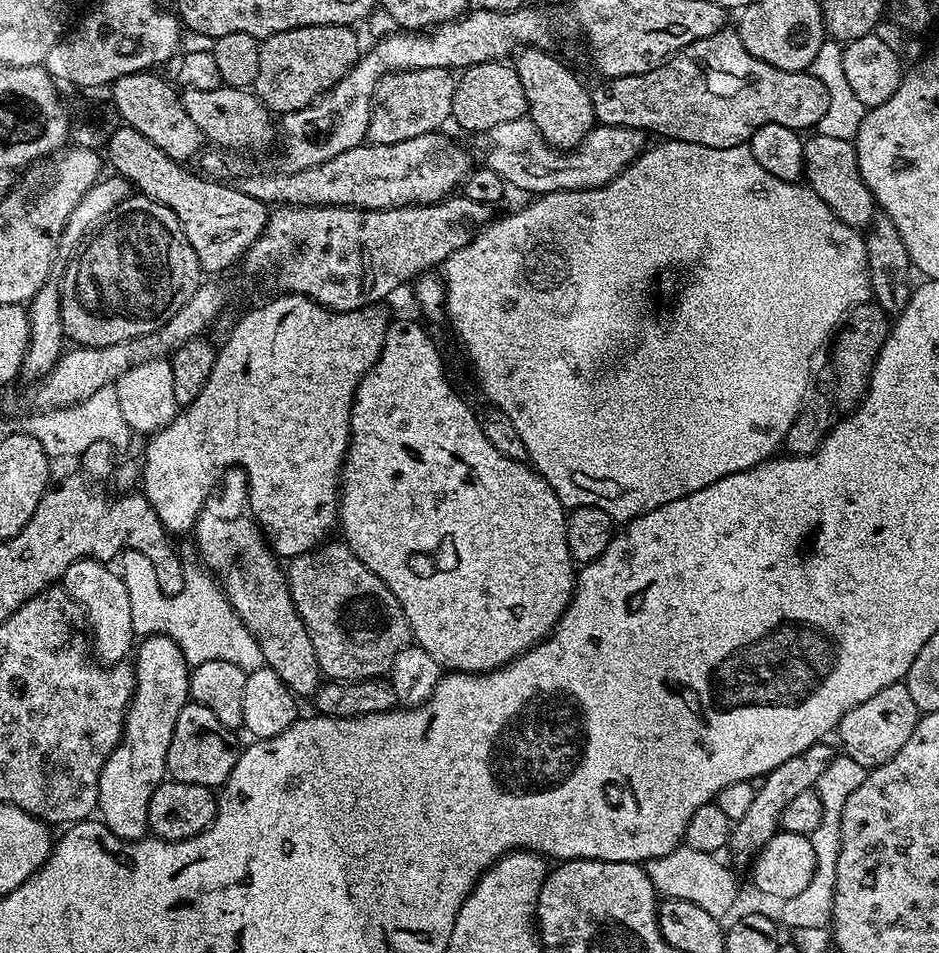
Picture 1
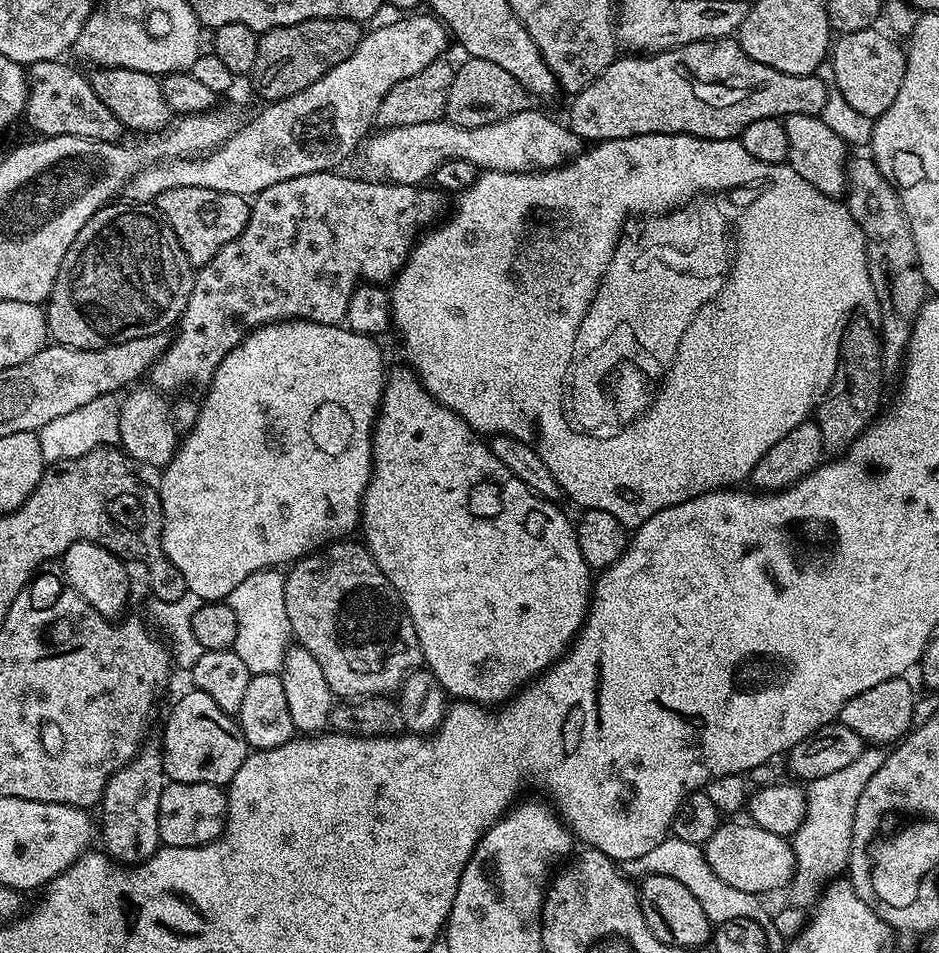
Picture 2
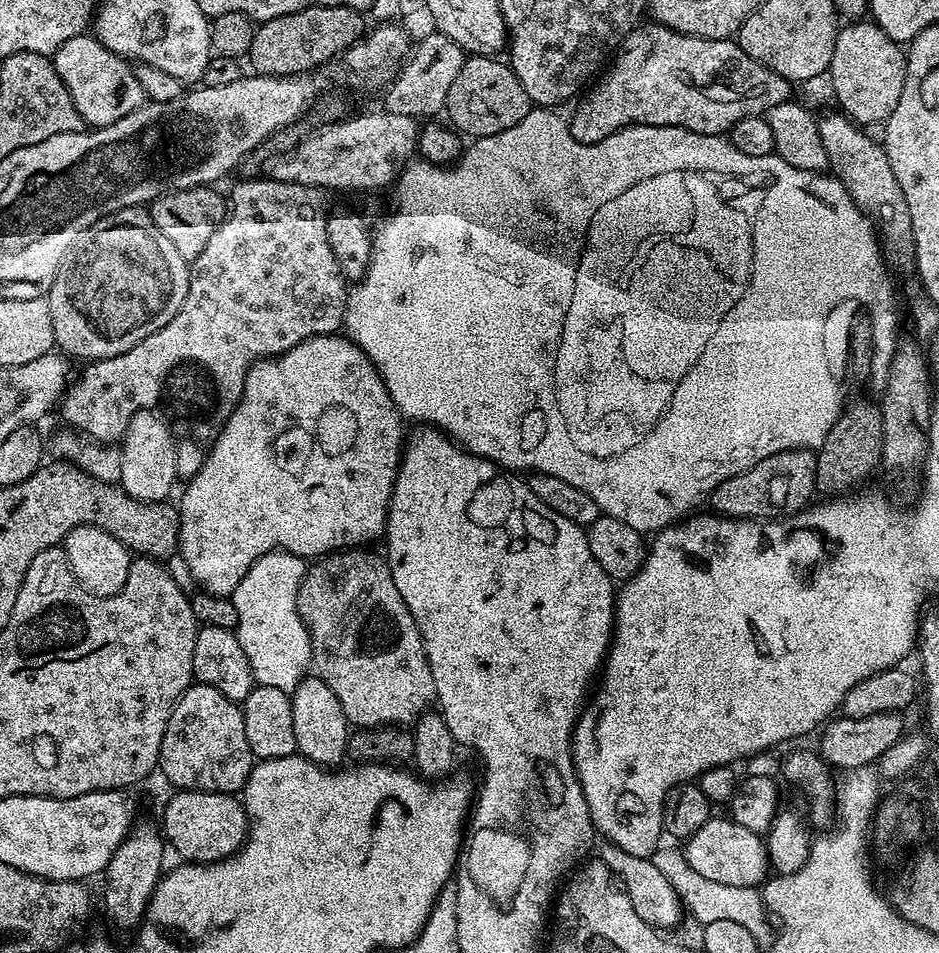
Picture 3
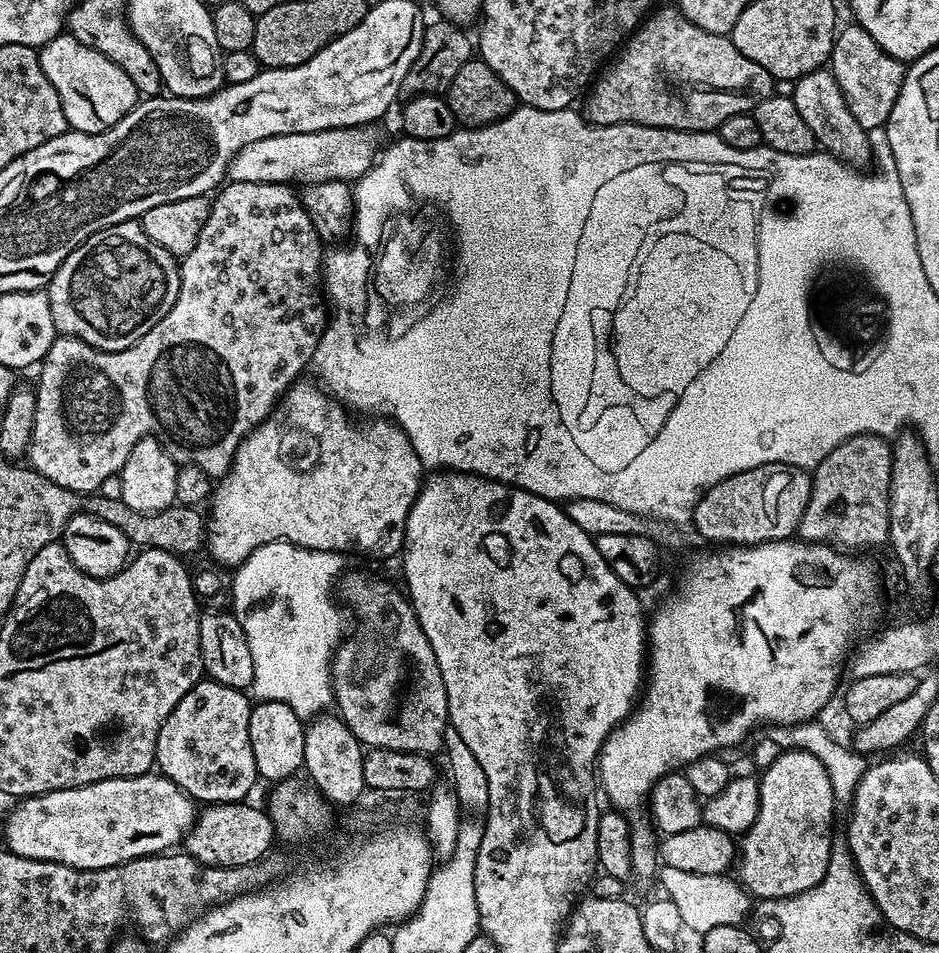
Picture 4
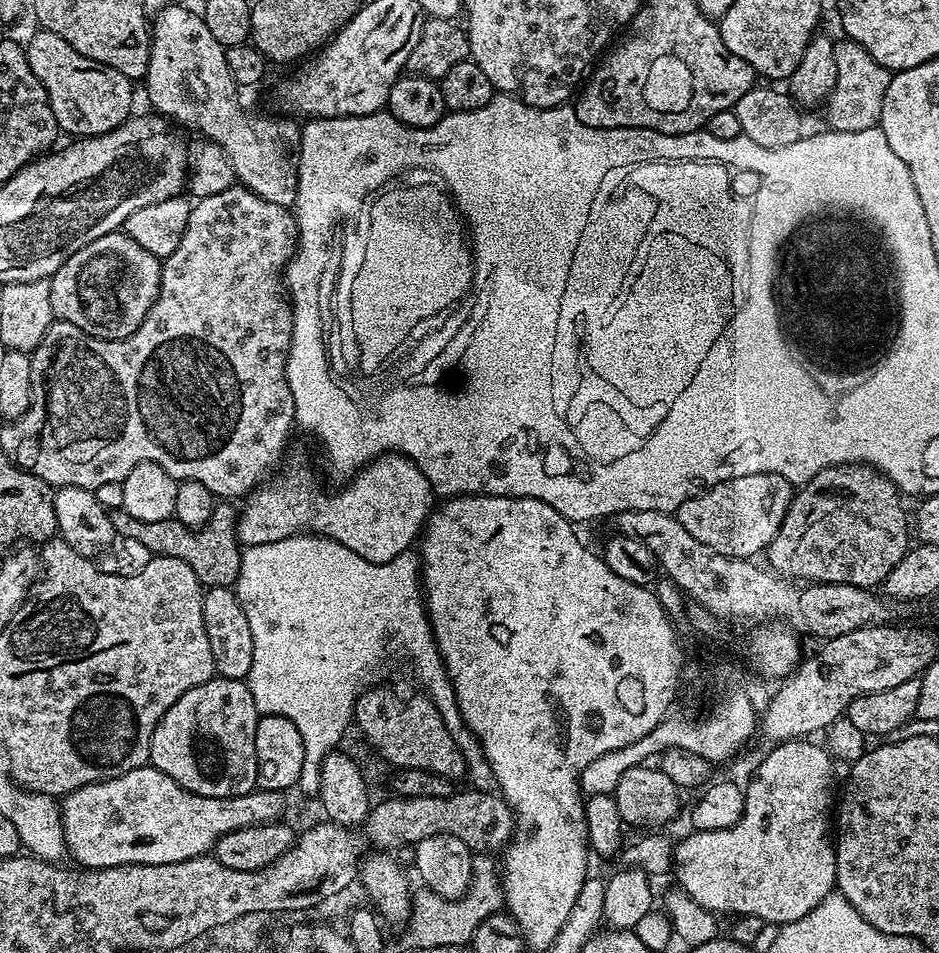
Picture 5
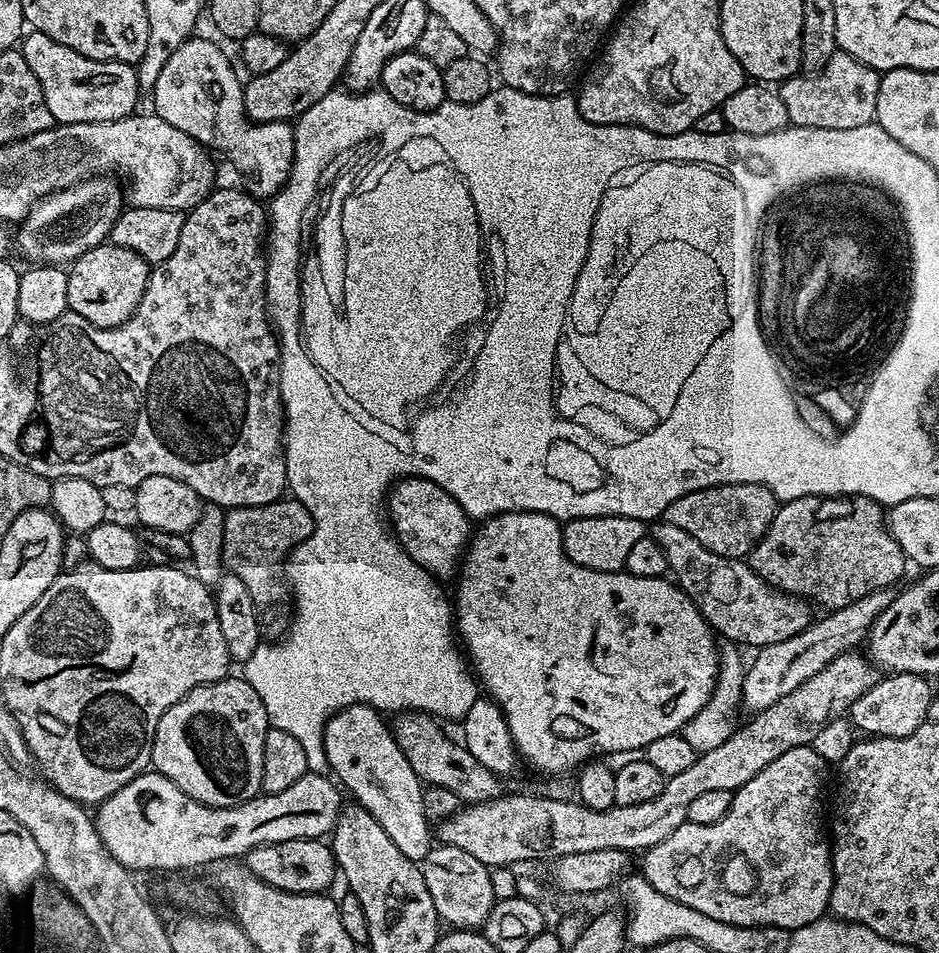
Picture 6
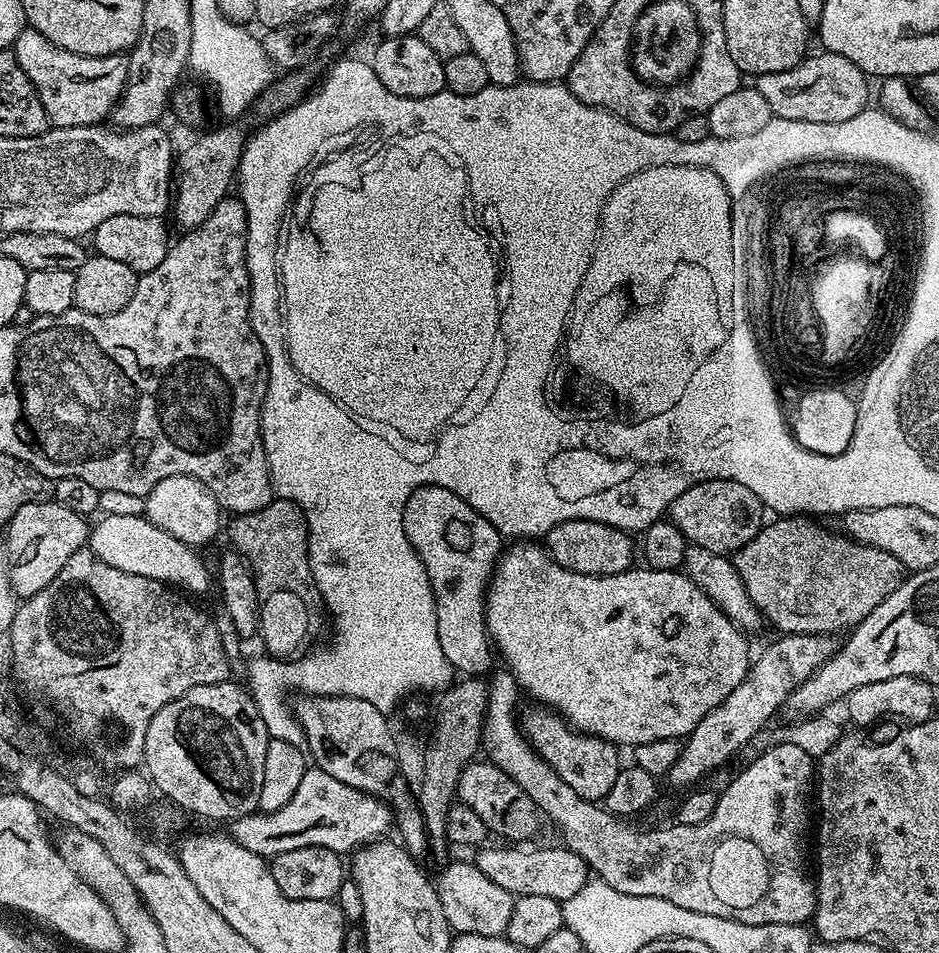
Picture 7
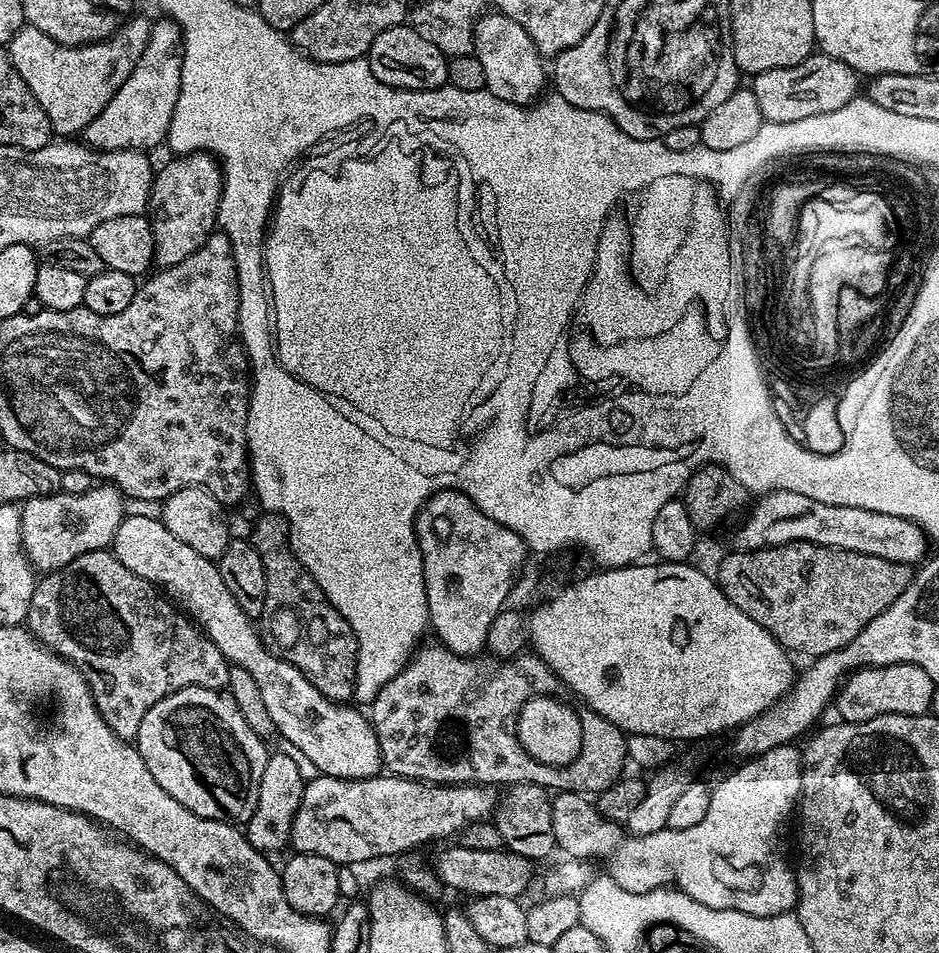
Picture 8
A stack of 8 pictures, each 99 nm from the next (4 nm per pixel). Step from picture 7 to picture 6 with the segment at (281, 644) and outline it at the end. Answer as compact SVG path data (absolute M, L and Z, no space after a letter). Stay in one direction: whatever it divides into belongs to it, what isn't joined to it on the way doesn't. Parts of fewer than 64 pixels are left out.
M281 498L262 506L229 508L224 513L223 567L246 582L246 590L250 590L250 598L257 609L272 608L289 599L284 563L289 552L310 538L311 533L312 516L295 498Z

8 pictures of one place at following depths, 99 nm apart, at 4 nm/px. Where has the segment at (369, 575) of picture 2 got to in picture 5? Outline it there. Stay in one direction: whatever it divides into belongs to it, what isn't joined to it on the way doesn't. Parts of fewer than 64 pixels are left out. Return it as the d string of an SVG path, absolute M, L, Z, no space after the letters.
M369 687L361 692L356 700L356 711L354 713L355 727L360 727L362 735L368 739L373 750L384 760L389 760L393 764L393 769L417 768L433 772L439 776L445 776L453 782L459 781L464 776L464 759L454 746L454 738L450 738L450 730L446 730L446 722L442 722L442 714L439 708L434 706L434 702L427 694L420 696L408 696L403 700L396 692L391 692L388 688Z

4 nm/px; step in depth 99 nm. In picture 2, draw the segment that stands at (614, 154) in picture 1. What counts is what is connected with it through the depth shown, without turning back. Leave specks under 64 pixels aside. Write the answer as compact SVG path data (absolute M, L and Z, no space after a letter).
M525 110L506 118L502 122L494 122L490 126L467 128L451 124L447 118L434 122L418 122L418 126L394 126L373 131L363 141L364 168L369 177L380 182L393 184L423 185L427 178L435 177L438 166L447 160L461 160L476 165L477 169L491 172L542 172L549 168L559 168L569 160L580 155L582 141L572 133L571 128L551 120L544 112Z

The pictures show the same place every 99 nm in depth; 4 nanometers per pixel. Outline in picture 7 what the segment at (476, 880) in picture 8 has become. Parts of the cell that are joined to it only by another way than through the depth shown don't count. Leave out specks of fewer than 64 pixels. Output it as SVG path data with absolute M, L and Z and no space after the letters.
M484 846L475 853L474 863L490 882L502 886L502 890L512 893L513 897L542 894L542 898L566 901L574 898L578 890L588 883L590 869L588 863L578 854L563 846L557 848L528 848L532 846Z

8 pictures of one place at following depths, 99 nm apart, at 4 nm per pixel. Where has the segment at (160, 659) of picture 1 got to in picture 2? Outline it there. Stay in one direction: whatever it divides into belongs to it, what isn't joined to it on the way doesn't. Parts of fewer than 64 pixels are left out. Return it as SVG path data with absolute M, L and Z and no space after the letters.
M141 747L136 757L118 770L104 787L104 844L118 864L135 866L149 860L162 846L158 834L158 801L166 783L164 753L159 747Z

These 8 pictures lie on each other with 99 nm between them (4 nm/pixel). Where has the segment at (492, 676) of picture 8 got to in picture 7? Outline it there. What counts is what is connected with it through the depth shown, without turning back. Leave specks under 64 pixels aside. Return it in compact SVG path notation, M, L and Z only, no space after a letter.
M532 706L525 716L523 713L522 731L528 737L528 743L560 775L562 782L572 787L574 794L582 794L584 800L597 802L610 794L610 786L614 786L614 778L618 778L622 767L620 756L616 753L619 752L617 745L573 730L566 720L544 706Z

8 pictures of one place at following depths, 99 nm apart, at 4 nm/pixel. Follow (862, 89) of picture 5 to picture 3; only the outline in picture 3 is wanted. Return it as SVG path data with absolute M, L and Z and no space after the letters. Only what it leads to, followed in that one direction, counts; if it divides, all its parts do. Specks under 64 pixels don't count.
M848 22L837 31L834 58L826 75L834 82L834 100L841 104L843 115L861 126L880 126L888 121L890 114L894 114L894 106L898 106L898 98L902 98L908 57L905 49L876 23L864 23Z

